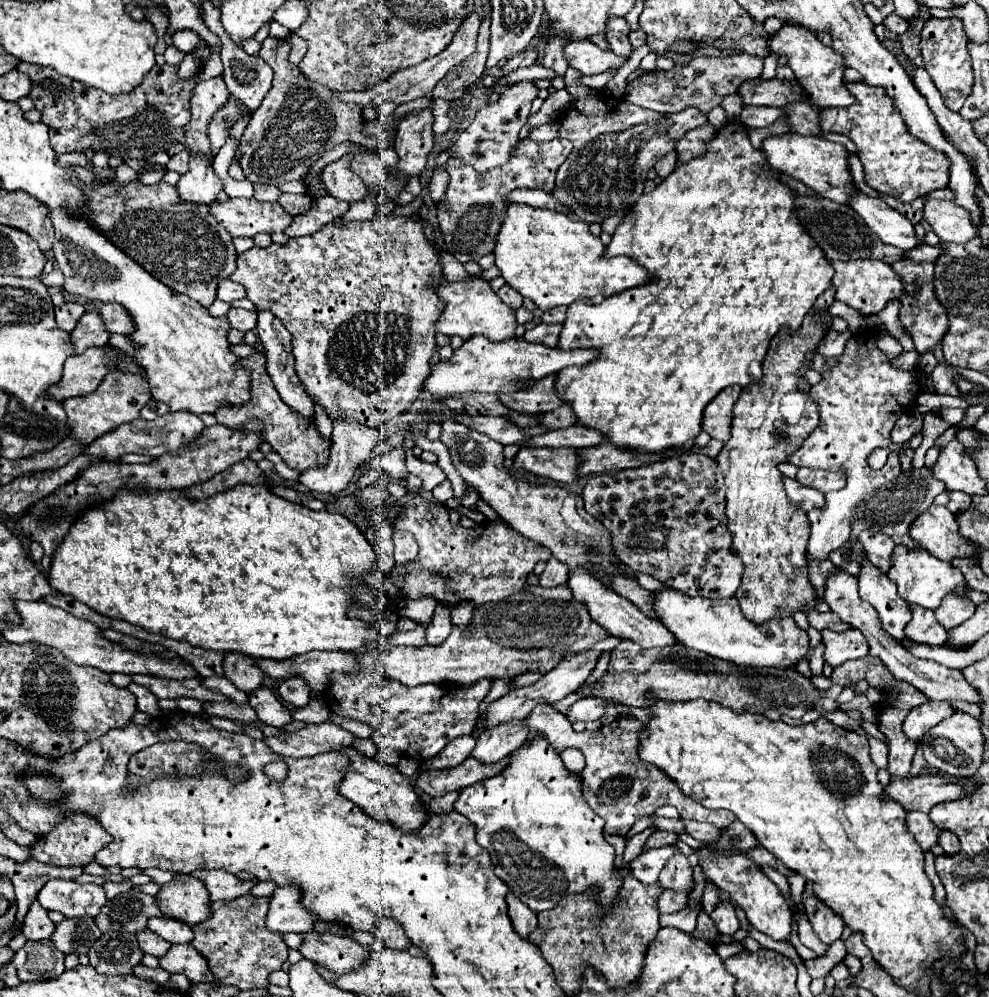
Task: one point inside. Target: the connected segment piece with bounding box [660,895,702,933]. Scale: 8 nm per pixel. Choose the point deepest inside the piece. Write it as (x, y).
(685, 920)

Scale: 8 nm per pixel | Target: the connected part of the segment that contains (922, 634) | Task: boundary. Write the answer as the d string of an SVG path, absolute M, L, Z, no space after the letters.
M916 605L912 609L912 621L908 625L908 639L916 643L928 643L928 645L944 645L948 633L946 629L936 621L934 611L920 609Z

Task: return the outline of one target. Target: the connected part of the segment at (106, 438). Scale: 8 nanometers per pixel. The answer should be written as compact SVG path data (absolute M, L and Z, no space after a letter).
M168 413L154 421L136 419L132 423L122 423L116 429L92 441L84 453L104 457L106 461L114 461L126 453L142 453L150 457L160 457L164 453L176 453L180 449L186 449L190 443L194 443L202 435L202 431L204 431L204 423L200 417L192 417L192 413Z

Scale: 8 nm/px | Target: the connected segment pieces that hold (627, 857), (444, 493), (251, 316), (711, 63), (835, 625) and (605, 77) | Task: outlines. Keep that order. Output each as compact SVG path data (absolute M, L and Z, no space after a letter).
M646 829L643 832L636 834L626 842L626 847L623 853L625 862L630 863L641 854L641 850L654 829Z
M450 481L440 483L440 485L438 485L438 487L432 491L432 495L434 495L434 499L436 499L438 503L446 503L448 499L452 499L452 497L454 497L454 491L452 491Z
M230 309L228 311L228 321L234 329L240 329L240 331L248 331L248 329L254 329L256 327L256 311L246 311L246 309Z
M732 55L732 57L694 57L686 65L676 65L670 71L650 71L636 77L626 85L624 99L638 107L652 109L658 113L676 113L684 107L698 107L702 113L718 107L722 99L736 93L746 79L760 77L762 57L754 55Z
M810 611L810 613L806 613L806 617L808 617L810 627L816 627L818 631L822 631L822 629L836 629L836 631L848 629L848 625L844 625L844 623L838 621L838 619L834 619L832 615L828 617L828 613L816 613L816 611Z
M609 69L604 73L600 73L598 75L593 76L582 76L580 79L580 83L584 83L584 85L588 85L588 87L595 88L595 89L603 89L607 82L615 76L617 73L617 69Z

